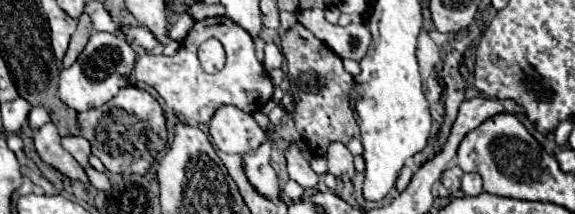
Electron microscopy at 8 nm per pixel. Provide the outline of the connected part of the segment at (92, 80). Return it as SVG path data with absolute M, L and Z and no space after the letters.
M94 31L88 45L76 59L76 63L72 67L60 71L58 95L68 107L76 109L78 113L88 111L92 107L100 107L106 101L110 101L118 93L118 89L128 85L134 63L136 63L136 53L128 45L126 39L116 37L114 33Z

